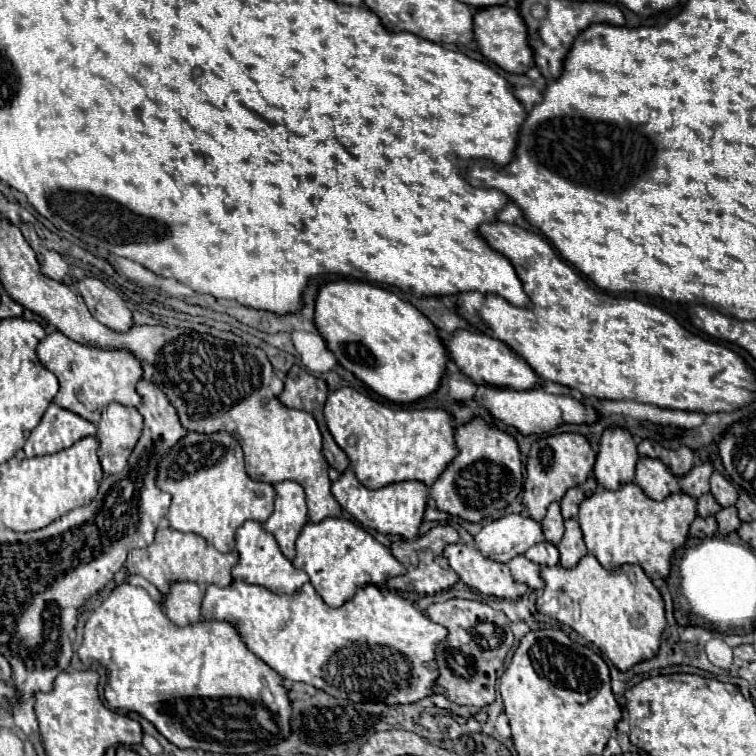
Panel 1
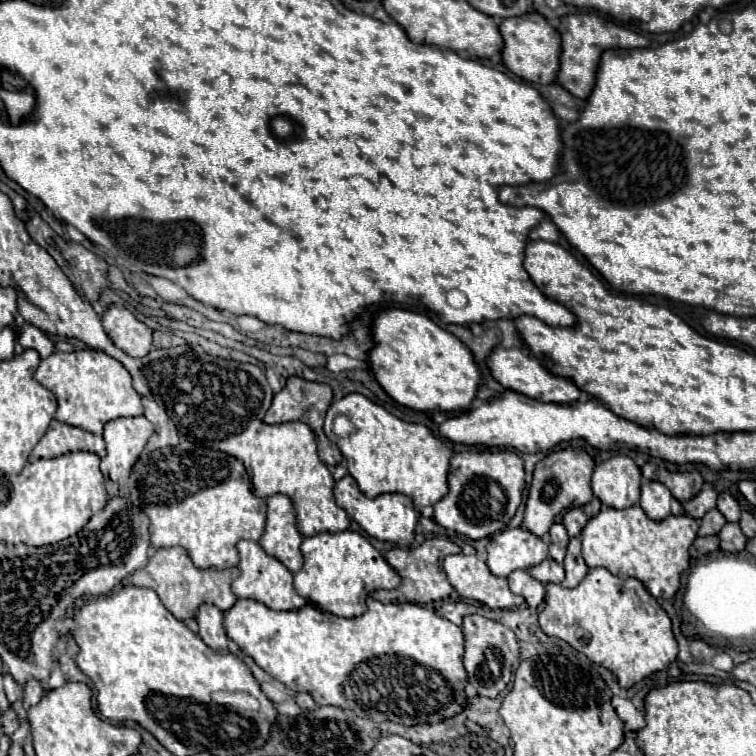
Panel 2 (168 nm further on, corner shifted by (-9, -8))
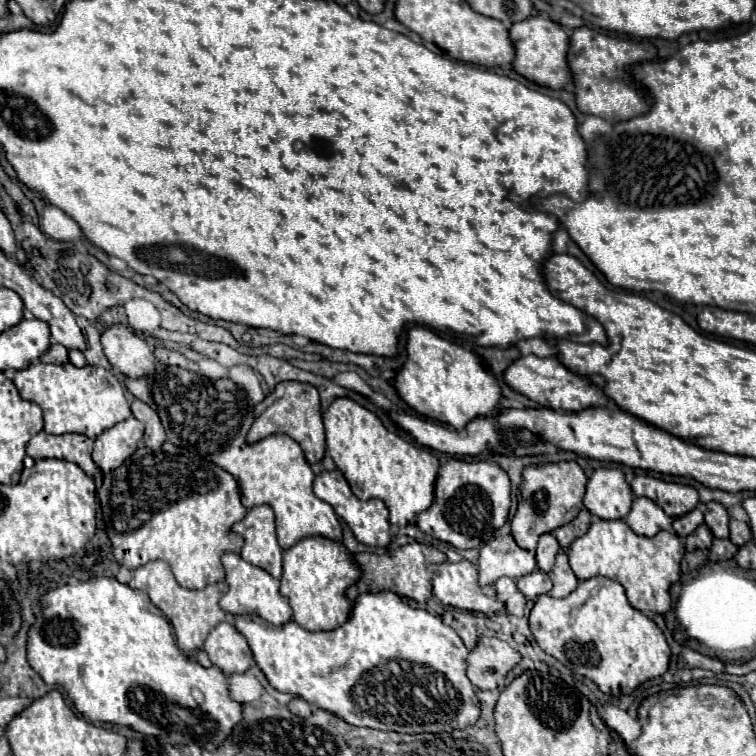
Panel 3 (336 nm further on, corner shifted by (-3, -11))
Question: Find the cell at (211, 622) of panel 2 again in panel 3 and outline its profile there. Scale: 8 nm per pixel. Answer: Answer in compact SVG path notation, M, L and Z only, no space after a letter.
M226 620L212 628L204 642L204 650L208 652L212 664L222 668L226 674L246 672L254 664L246 640Z

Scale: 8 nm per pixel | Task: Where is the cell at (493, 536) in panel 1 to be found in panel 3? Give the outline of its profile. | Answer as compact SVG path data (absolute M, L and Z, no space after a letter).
M496 536L490 538L480 548L480 584L494 584L498 578L520 578L524 574L530 574L536 568L536 556L524 548L520 548L514 538L508 536Z

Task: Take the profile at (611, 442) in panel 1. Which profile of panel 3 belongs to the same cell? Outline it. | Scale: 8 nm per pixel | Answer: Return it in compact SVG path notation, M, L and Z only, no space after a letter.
M596 468L588 480L584 506L602 520L626 518L634 494L620 468Z

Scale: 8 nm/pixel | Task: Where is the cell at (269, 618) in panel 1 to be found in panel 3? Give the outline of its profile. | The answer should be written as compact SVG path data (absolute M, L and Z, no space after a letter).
M378 592L378 594L360 594L356 604L354 604L354 612L350 616L350 620L346 624L342 624L336 630L320 630L320 632L310 632L306 628L302 628L300 624L296 624L294 620L290 620L288 624L282 626L274 626L270 622L266 622L264 618L256 616L256 614L240 614L234 616L234 628L246 638L252 654L254 654L254 662L256 666L264 672L264 676L268 678L268 682L278 690L278 692L290 692L294 696L304 698L308 704L328 710L336 716L340 716L342 720L346 720L348 724L354 726L368 726L368 728L376 728L376 730L394 730L400 734L420 734L420 732L432 732L432 734L440 734L440 732L452 732L452 730L462 730L468 728L472 724L478 722L480 718L480 704L478 698L474 696L472 684L466 678L466 656L468 656L468 648L464 646L464 642L460 640L460 636L446 626L438 616L432 616L430 612L422 610L422 608L412 608L410 604L406 604L400 596L392 594L392 592Z

